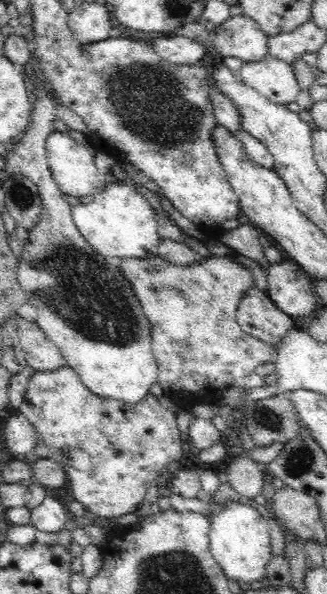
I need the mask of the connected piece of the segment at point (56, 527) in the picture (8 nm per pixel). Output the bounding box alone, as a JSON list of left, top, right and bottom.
[30,497,70,534]

